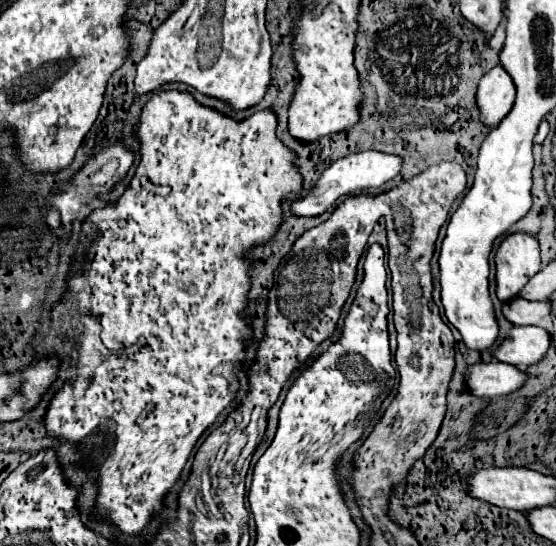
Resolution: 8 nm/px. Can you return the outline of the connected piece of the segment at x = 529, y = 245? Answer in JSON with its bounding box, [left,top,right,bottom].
[496,231,540,301]

